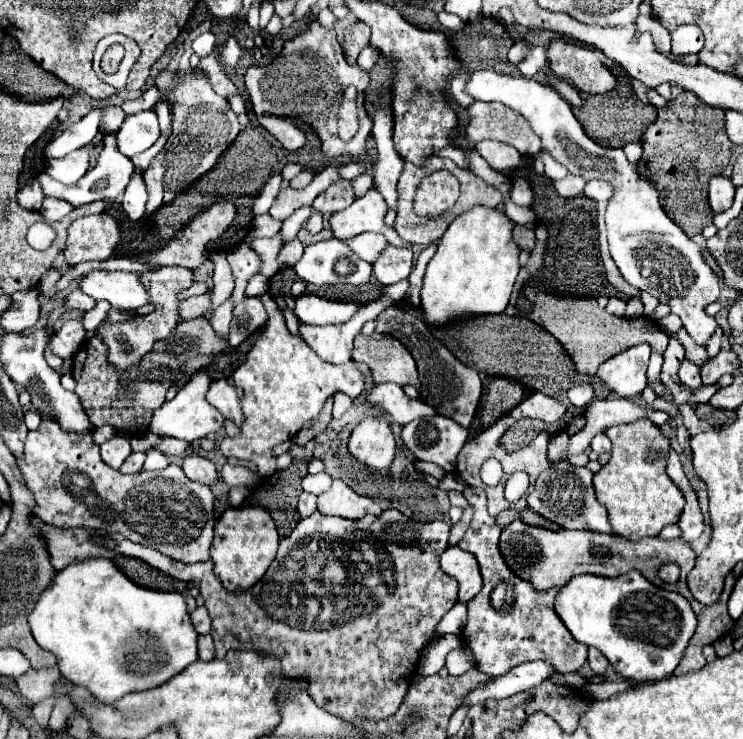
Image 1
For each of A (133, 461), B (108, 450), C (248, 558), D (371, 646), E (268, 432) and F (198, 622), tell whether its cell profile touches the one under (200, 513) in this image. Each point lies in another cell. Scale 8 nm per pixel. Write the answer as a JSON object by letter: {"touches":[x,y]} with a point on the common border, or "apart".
{"A":{"touches":[129,473]},"B":{"touches":[105,462]},"C":{"touches":[212,539]},"D":{"touches":[124,538]},"E":"apart","F":"apart"}

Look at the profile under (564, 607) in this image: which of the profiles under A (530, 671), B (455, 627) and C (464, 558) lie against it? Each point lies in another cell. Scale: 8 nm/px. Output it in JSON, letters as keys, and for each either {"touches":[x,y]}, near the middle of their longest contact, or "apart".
{"A":"apart","B":"apart","C":"apart"}

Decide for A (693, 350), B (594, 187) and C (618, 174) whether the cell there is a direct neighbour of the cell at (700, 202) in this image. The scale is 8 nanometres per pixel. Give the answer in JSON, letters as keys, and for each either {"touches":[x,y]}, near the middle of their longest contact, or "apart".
{"A":"apart","B":"apart","C":{"touches":[660,202]}}

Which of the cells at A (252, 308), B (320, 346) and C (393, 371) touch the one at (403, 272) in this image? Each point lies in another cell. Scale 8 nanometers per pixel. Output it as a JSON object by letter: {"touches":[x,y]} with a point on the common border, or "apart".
{"A":"apart","B":{"touches":[396,282]},"C":"apart"}

